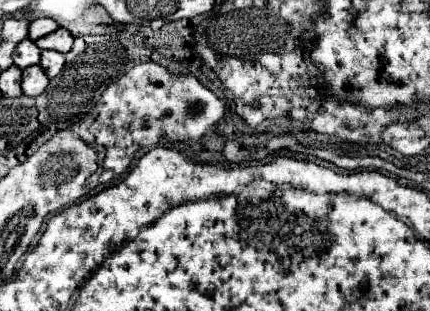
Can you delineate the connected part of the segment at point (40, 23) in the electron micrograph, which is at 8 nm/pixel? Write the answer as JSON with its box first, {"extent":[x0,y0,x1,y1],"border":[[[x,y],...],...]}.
{"extent":[28,18,60,42],"border":[[[40,18],[40,20],[30,22],[30,34],[28,34],[28,38],[36,42],[38,38],[42,38],[42,36],[46,36],[46,34],[50,34],[50,32],[54,32],[58,28],[60,28],[58,22],[54,22],[50,18]]]}

